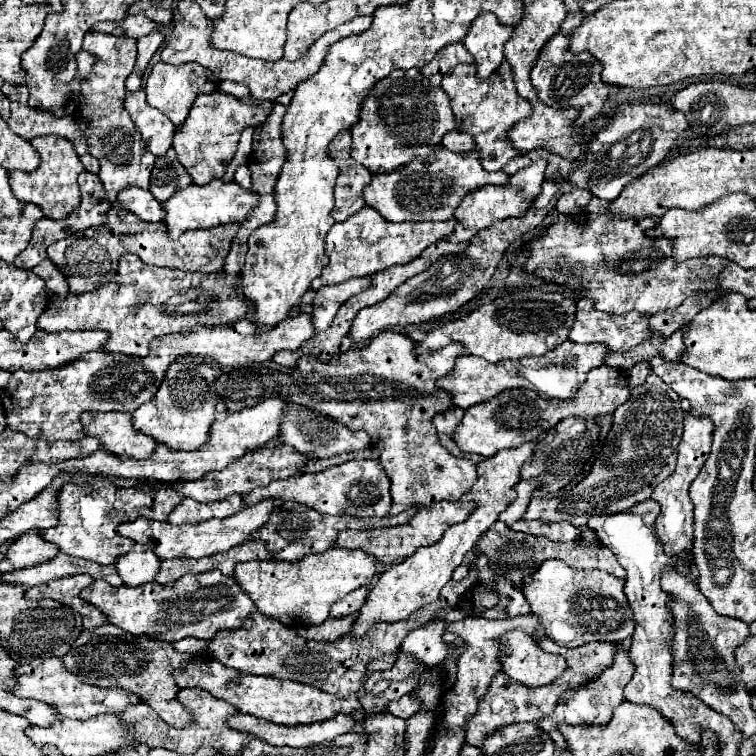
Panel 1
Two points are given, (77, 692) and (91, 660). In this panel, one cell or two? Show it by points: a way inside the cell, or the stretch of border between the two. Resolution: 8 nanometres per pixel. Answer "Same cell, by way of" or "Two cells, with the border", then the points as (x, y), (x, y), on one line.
Two cells, with the border (60, 658), (64, 668), (74, 673), (84, 684), (102, 688), (116, 687), (124, 689), (134, 693), (139, 697), (140, 701)

